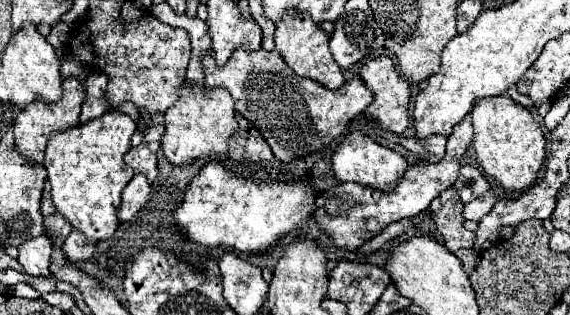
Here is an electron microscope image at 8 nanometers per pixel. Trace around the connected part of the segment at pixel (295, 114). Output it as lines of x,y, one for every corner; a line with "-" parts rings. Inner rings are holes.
239,48
223,68
217,68
215,62
211,62
211,54
207,54
203,66
207,90
217,86
227,88
235,100
235,110
263,134
275,158
281,162
293,162
295,158
303,158
307,152
321,150
333,142
373,100
359,76
343,84
339,94
313,80
297,76
275,50
267,52
261,48
249,52

